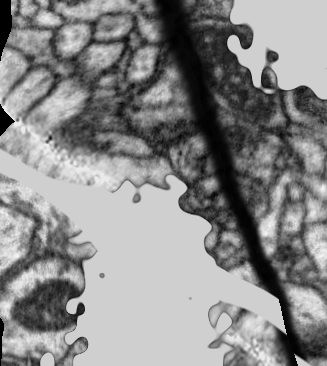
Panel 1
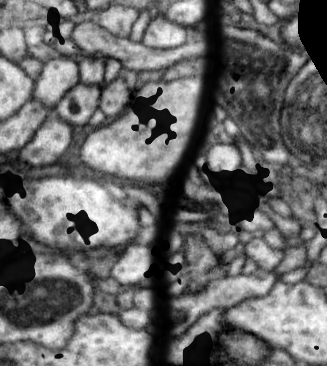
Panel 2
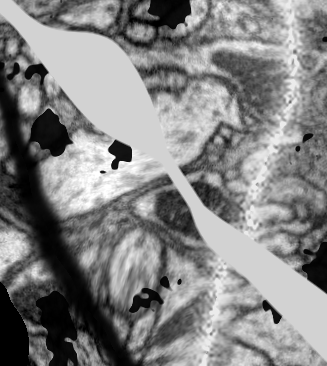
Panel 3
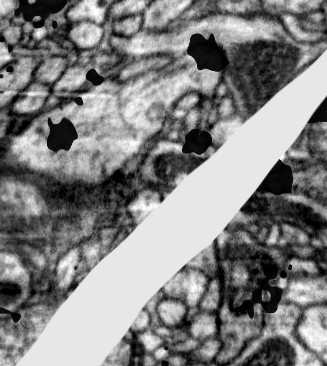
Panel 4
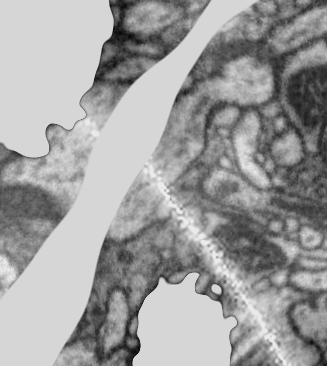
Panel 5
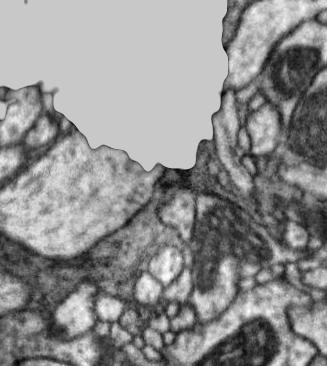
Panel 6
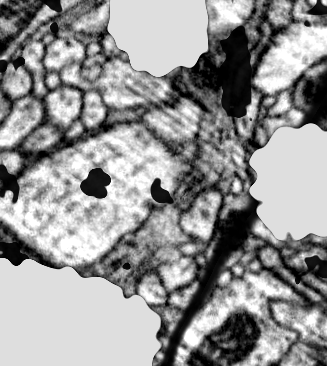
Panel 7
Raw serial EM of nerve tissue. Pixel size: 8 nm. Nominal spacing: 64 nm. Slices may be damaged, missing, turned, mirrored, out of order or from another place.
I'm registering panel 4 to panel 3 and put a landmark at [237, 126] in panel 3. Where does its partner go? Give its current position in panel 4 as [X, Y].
[206, 99]

